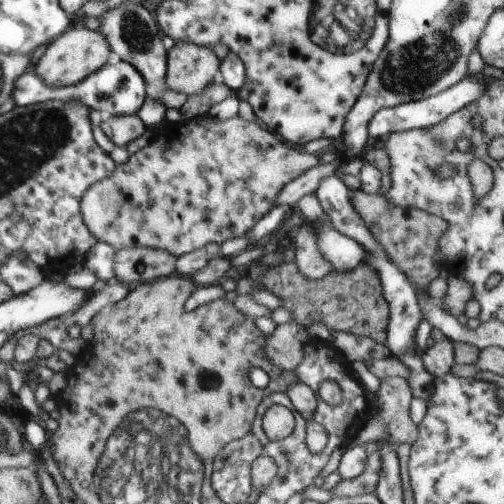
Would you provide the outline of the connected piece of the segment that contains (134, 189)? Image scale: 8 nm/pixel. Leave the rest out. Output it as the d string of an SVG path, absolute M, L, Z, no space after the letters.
M207 114L188 120L181 120L174 125L169 125L165 129L155 132L155 136L150 143L134 154L129 155L127 162L117 166L107 179L100 180L101 184L93 183L93 188L89 188L89 196L85 196L85 200L80 200L80 212L85 212L85 224L89 224L88 231L93 232L97 243L108 244L114 251L131 247L143 247L164 250L176 257L191 251L197 251L201 247L205 247L209 242L215 242L215 244L220 245L226 240L242 237L248 230L253 228L253 225L264 214L267 214L273 206L276 206L280 190L285 188L286 184L291 182L293 178L297 178L301 172L308 171L311 166L315 167L315 164L319 162L319 156L327 151L327 149L324 149L305 154L305 152L295 150L293 146L281 142L277 135L273 134L273 131L261 128L257 121L245 120L238 115L227 120L219 120Z

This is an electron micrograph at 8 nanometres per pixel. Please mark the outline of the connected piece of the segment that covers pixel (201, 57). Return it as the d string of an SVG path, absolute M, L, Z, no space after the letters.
M175 42L169 49L165 87L185 95L203 91L209 83L221 83L220 60L211 47Z

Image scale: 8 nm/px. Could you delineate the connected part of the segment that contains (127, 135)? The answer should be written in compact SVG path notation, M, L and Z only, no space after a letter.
M110 115L104 116L100 122L100 128L103 134L115 146L125 146L127 142L135 140L143 134L145 126L144 121L135 115Z

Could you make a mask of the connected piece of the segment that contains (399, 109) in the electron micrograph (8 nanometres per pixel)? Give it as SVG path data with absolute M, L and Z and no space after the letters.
M469 75L465 76L459 83L446 88L445 92L440 92L421 100L409 101L406 103L399 103L394 107L385 107L377 111L372 119L368 122L368 136L370 142L387 136L387 134L406 131L409 129L422 129L433 126L438 122L444 121L451 113L457 112L460 108L470 105L476 101L485 91L488 82L483 79L483 76Z

